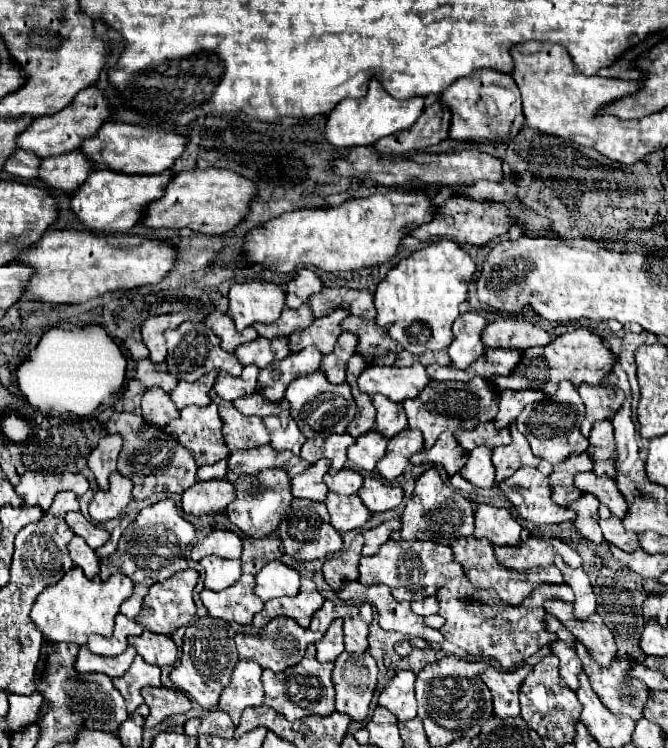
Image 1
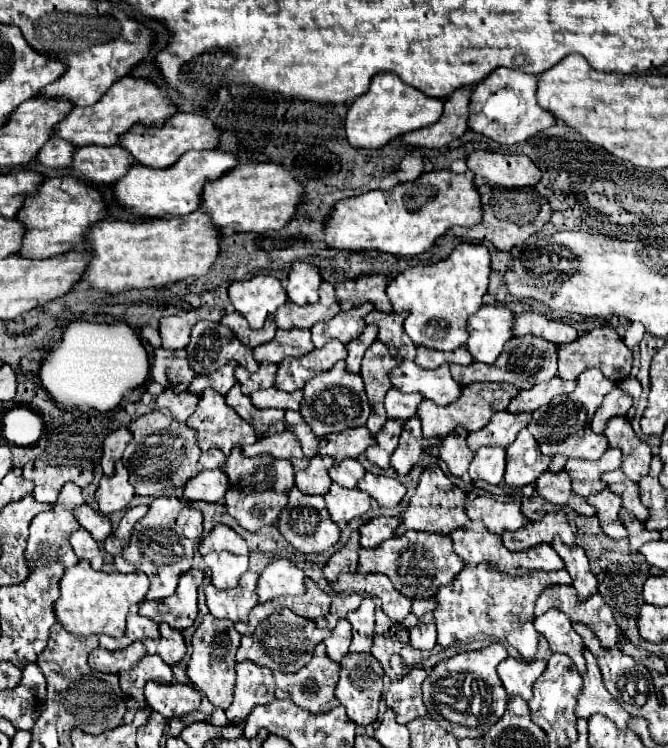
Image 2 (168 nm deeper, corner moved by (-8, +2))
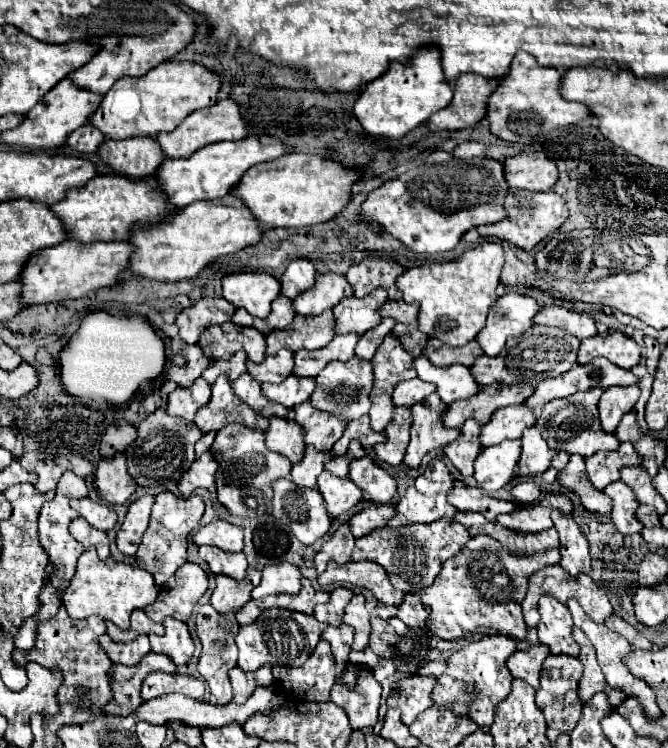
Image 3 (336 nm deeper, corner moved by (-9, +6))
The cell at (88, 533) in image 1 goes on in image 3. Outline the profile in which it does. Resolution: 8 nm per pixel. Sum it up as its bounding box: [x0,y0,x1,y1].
[72,498,118,530]

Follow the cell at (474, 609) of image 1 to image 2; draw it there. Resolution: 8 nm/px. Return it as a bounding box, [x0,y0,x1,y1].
[433,564,571,660]

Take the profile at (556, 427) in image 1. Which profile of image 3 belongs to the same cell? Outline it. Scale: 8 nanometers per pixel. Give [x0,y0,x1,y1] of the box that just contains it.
[536,388,620,458]

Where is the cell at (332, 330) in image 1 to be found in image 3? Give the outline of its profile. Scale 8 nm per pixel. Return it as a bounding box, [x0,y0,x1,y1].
[336,288,388,334]

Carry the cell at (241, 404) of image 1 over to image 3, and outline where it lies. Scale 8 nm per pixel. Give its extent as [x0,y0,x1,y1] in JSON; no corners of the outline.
[262,374,316,408]

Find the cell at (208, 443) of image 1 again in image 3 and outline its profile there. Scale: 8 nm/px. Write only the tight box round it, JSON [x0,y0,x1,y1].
[194,376,268,434]

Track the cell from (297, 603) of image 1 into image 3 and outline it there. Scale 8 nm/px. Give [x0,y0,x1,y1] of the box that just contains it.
[258,578,330,614]

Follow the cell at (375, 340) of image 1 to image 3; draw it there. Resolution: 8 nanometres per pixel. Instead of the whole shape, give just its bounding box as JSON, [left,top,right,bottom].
[380,300,428,358]

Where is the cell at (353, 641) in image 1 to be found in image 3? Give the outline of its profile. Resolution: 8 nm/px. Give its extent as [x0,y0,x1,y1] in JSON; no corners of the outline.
[342,594,370,650]

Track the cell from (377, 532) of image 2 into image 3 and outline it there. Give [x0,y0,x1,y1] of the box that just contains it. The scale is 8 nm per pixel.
[348,506,394,538]

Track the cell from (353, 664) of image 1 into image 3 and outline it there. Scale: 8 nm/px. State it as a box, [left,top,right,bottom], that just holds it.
[332,670,382,728]

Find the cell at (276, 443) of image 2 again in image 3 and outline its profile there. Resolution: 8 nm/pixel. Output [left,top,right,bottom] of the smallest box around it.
[264,416,304,462]

